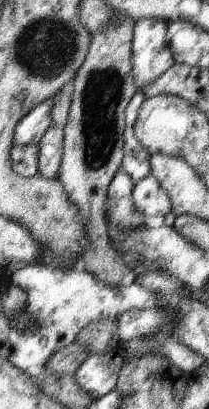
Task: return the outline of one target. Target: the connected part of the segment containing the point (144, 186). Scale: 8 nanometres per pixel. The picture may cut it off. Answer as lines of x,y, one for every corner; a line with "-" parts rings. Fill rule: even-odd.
151,174
135,182
135,192
132,197
135,199
137,210
145,216
165,216
172,210
169,195

